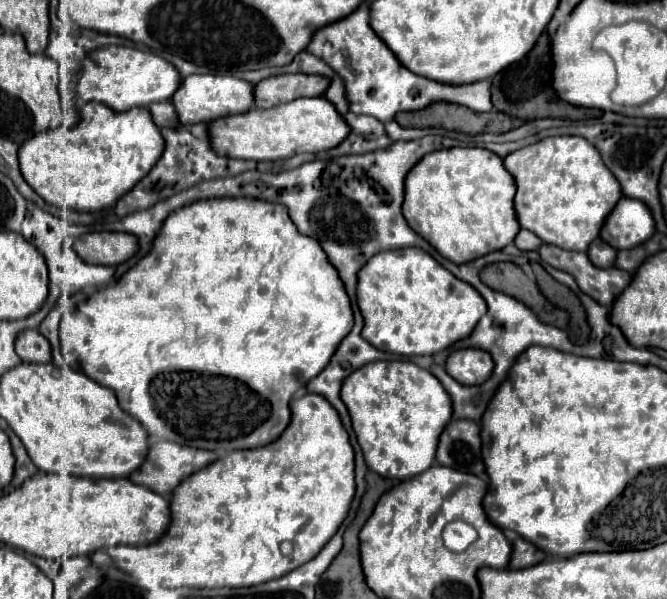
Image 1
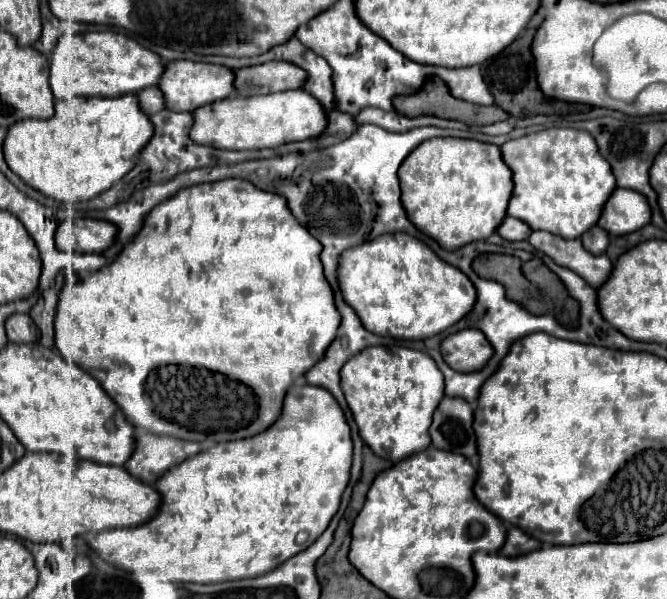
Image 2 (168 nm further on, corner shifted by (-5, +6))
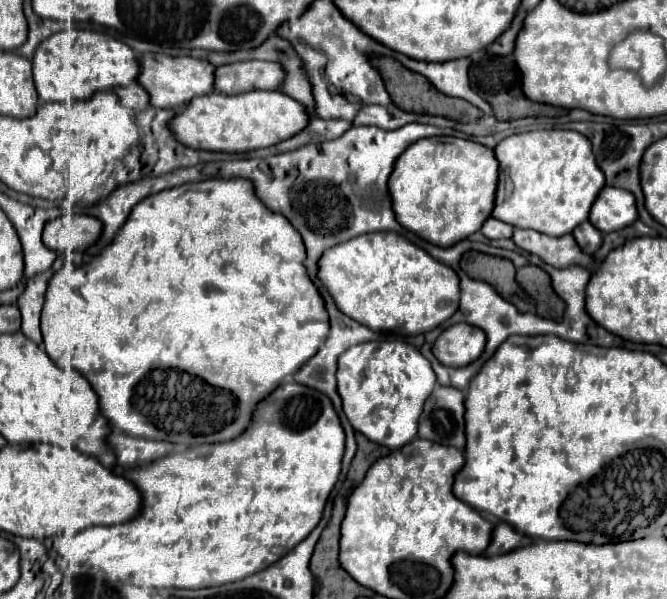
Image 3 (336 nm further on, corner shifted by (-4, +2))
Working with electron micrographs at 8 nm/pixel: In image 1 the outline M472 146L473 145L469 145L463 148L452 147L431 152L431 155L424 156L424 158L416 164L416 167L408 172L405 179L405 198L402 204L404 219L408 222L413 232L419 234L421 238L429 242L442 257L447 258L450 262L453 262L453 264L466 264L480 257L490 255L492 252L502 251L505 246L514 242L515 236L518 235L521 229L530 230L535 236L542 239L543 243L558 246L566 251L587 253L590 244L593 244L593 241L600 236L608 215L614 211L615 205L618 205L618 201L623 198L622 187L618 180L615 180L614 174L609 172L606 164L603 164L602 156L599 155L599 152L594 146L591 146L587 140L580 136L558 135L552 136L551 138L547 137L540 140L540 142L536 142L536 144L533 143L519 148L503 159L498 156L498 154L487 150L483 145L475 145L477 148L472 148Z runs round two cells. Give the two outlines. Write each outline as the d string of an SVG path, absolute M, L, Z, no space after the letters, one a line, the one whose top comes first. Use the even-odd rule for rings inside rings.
M558 135L544 138L536 144L525 145L503 158L504 166L514 177L517 191L514 208L521 229L530 230L543 243L566 251L587 253L590 244L598 239L608 215L623 198L622 187L614 174L603 164L602 156L587 140L580 136Z
M483 145L472 146L431 152L405 179L404 219L413 232L456 265L502 251L521 230L514 208L517 191L514 177L498 154Z

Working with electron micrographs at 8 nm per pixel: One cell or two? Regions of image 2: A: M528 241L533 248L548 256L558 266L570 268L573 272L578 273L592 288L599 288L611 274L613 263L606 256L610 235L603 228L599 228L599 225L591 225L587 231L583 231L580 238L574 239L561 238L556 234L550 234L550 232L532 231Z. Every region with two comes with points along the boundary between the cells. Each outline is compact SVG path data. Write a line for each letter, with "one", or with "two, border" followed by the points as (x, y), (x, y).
A: two, border (580, 238), (579, 240), (585, 249), (593, 254), (605, 254)

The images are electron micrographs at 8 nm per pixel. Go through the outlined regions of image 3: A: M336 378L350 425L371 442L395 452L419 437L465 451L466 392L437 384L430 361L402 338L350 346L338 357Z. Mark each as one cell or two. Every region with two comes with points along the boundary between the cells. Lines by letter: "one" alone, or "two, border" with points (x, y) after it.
A: two, border (437, 384), (422, 404), (422, 411), (418, 417), (417, 436)

